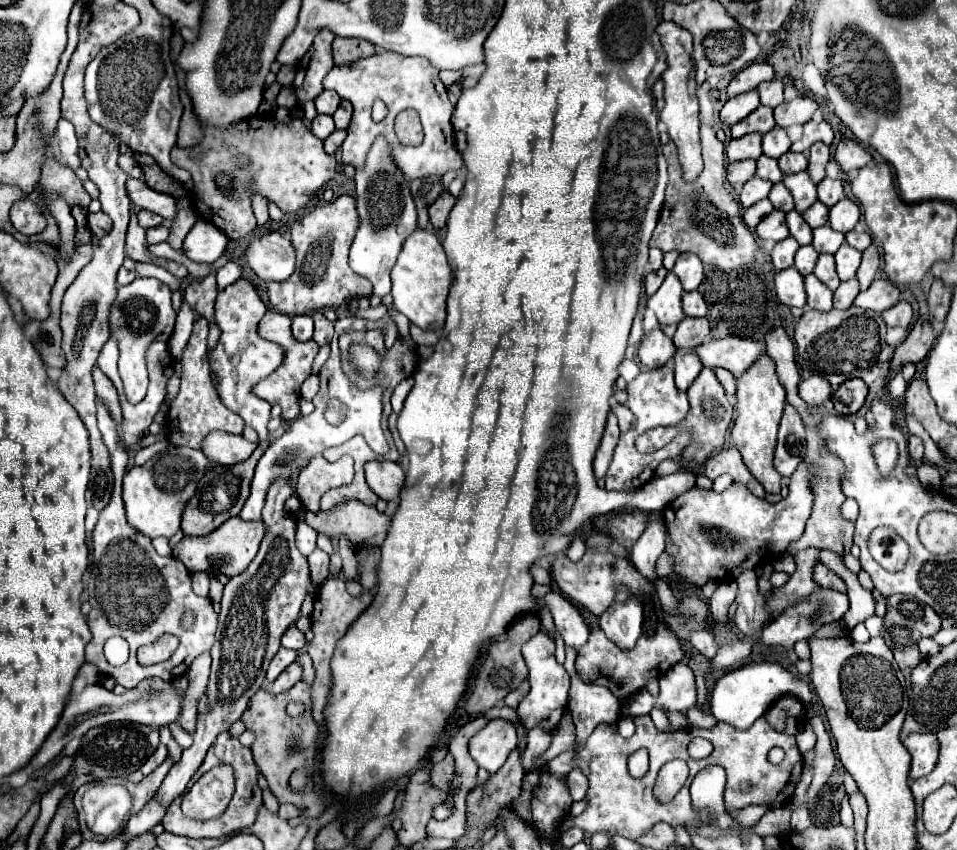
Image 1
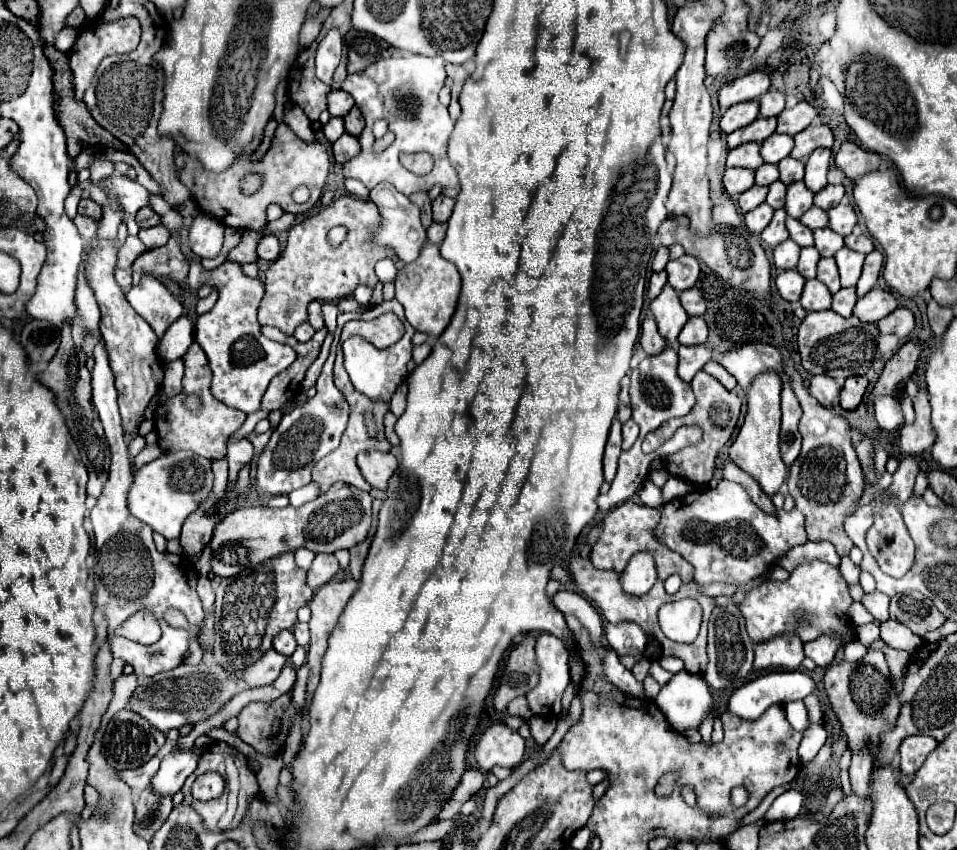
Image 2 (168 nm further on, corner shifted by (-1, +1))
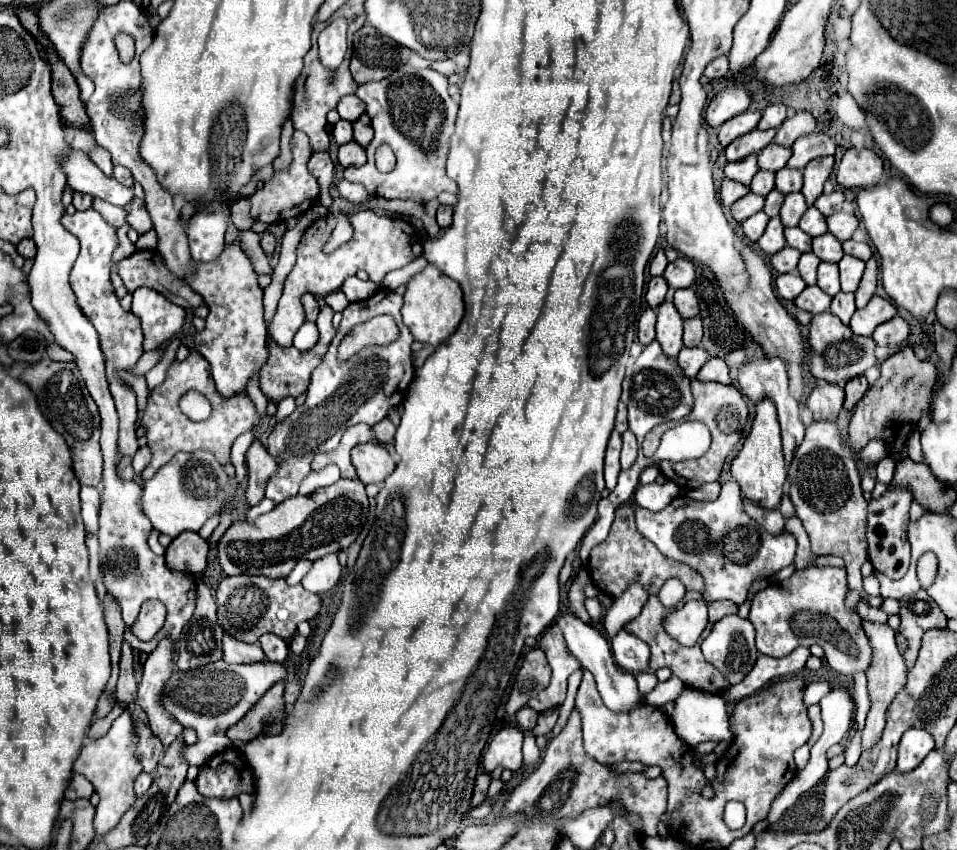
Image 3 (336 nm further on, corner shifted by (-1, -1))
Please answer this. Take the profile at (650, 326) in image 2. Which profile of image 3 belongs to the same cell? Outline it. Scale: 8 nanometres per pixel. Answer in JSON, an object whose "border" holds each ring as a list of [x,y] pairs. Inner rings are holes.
{"border":[[[646,308],[644,314],[638,320],[638,340],[640,344],[650,344],[654,340],[654,326],[656,326],[656,312],[652,308]]]}

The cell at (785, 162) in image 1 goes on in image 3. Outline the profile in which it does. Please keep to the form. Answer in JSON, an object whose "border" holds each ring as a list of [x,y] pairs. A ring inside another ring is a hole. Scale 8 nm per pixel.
{"border":[[[782,168],[776,172],[776,188],[782,194],[790,194],[790,192],[798,192],[802,188],[802,172],[800,170],[792,170],[792,168]]]}

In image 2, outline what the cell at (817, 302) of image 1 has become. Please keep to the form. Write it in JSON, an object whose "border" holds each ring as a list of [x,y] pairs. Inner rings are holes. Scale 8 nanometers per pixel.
{"border":[[[806,280],[806,286],[804,286],[804,292],[802,292],[802,298],[800,298],[800,304],[804,310],[808,312],[820,312],[820,310],[826,310],[830,308],[832,304],[832,294],[830,290],[820,282],[820,280]]]}

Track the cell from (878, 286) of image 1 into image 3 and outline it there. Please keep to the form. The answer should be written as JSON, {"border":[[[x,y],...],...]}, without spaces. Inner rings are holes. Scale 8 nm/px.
{"border":[[[872,296],[866,308],[856,310],[850,322],[850,328],[854,334],[860,336],[872,336],[878,324],[892,320],[896,316],[896,306],[890,300],[884,300],[880,296]]]}

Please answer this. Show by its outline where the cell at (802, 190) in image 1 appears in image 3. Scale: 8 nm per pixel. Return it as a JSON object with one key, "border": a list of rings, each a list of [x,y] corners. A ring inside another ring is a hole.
{"border":[[[792,192],[792,194],[786,194],[784,198],[784,204],[782,204],[782,210],[780,210],[780,220],[784,226],[798,226],[802,214],[806,212],[806,202],[804,202],[804,196],[800,192]]]}

